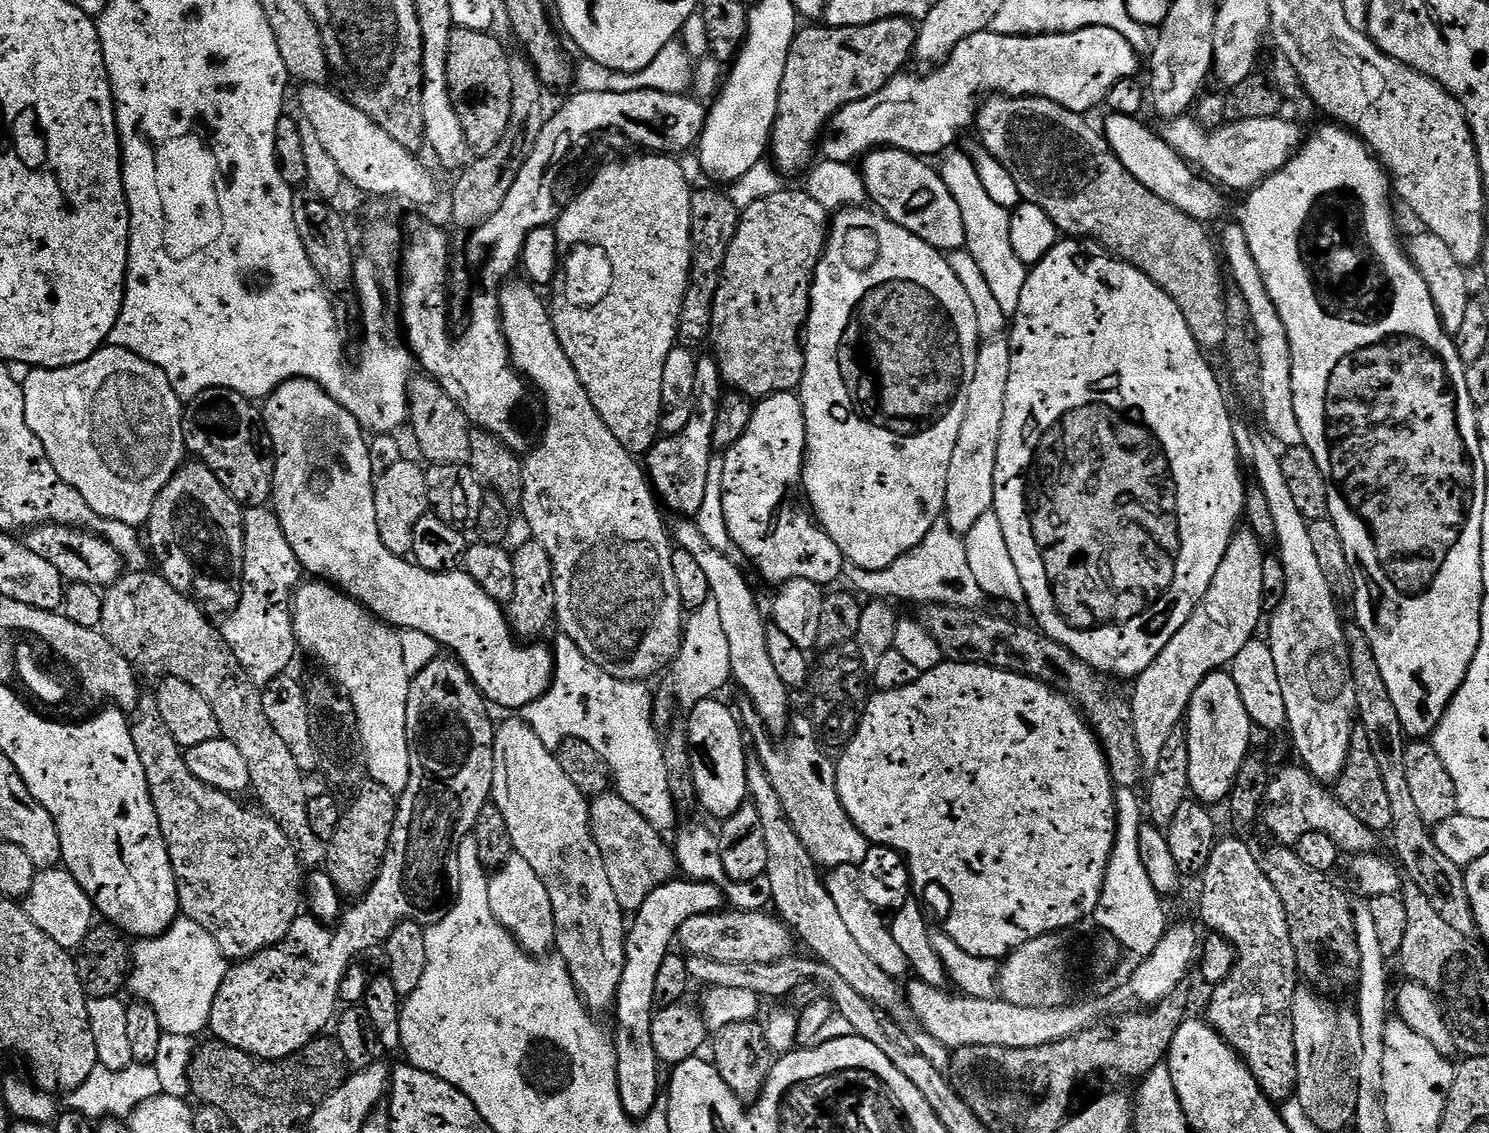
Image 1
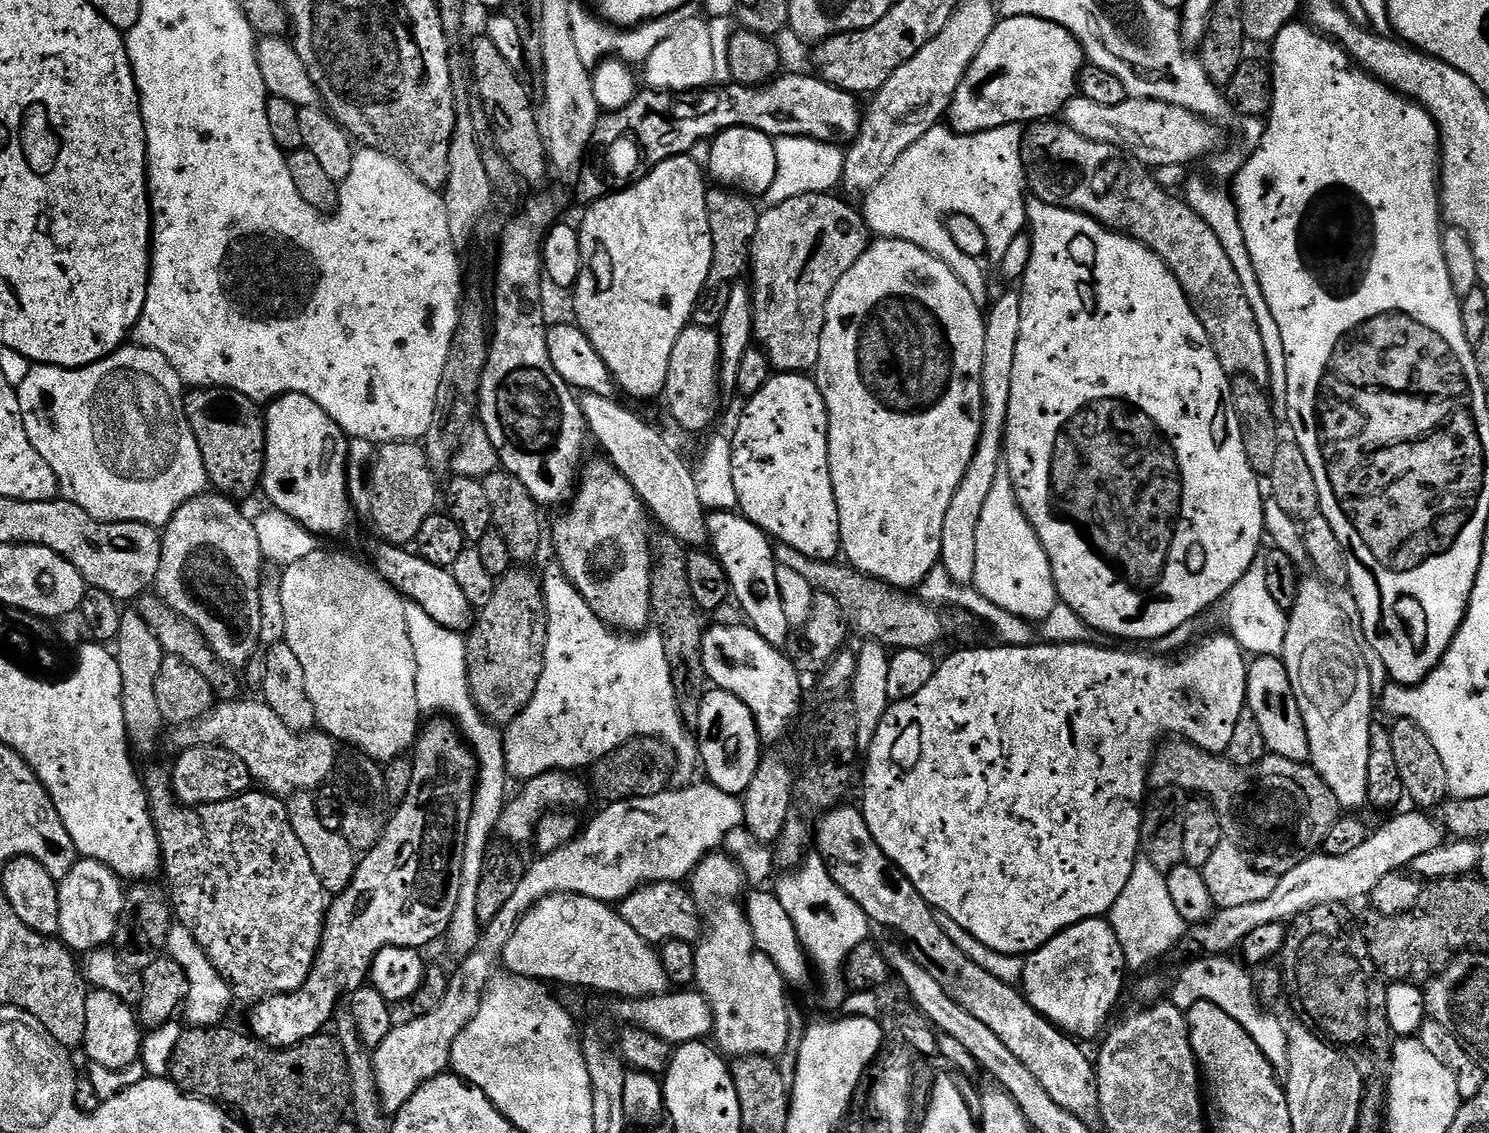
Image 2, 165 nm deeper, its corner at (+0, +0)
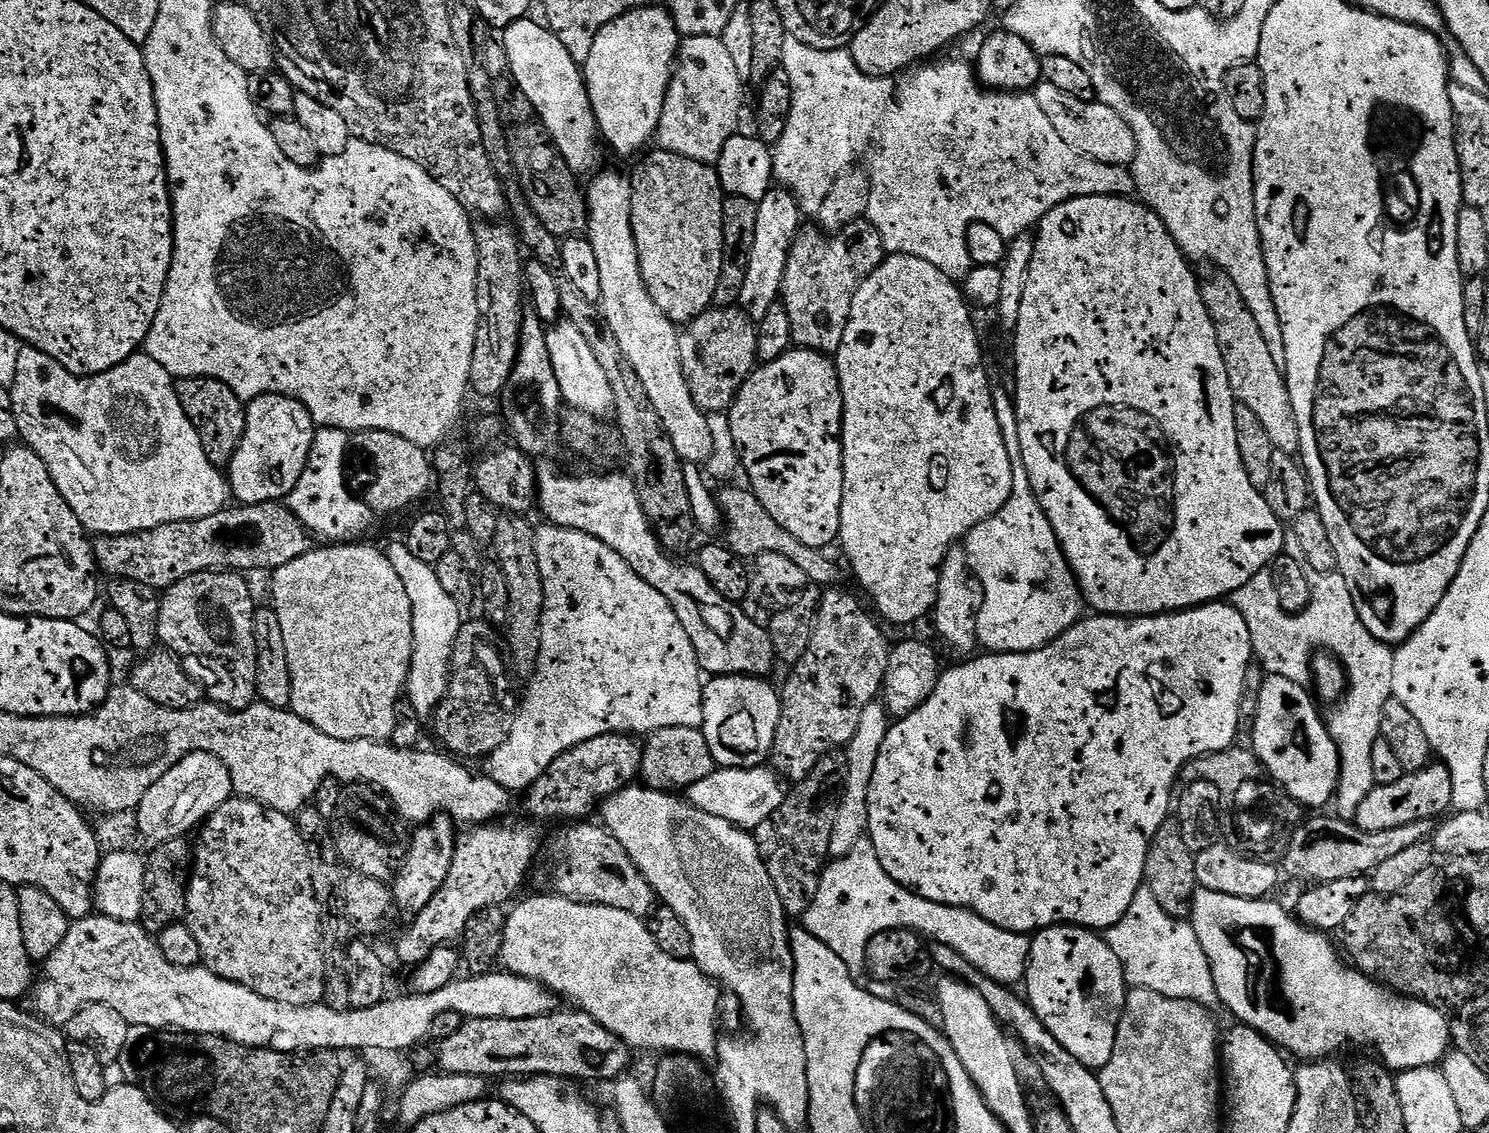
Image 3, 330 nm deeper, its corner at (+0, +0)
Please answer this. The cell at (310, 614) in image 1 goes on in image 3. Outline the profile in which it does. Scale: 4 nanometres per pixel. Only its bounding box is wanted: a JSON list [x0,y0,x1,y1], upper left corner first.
[271,542,412,741]

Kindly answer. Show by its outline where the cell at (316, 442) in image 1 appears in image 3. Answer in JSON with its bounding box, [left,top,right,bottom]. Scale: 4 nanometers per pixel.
[226,394,318,504]

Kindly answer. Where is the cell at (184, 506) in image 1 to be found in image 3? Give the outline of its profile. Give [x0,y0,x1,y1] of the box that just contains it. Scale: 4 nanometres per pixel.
[156,572,258,710]

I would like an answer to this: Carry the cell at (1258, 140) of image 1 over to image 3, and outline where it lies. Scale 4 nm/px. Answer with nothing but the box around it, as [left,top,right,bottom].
[1034,82,1136,165]

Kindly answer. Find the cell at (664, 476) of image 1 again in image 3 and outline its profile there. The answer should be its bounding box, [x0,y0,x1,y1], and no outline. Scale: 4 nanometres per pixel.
[740,186,802,322]

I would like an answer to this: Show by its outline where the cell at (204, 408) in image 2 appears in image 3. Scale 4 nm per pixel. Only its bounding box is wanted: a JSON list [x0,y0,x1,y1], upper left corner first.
[176,378,246,466]

